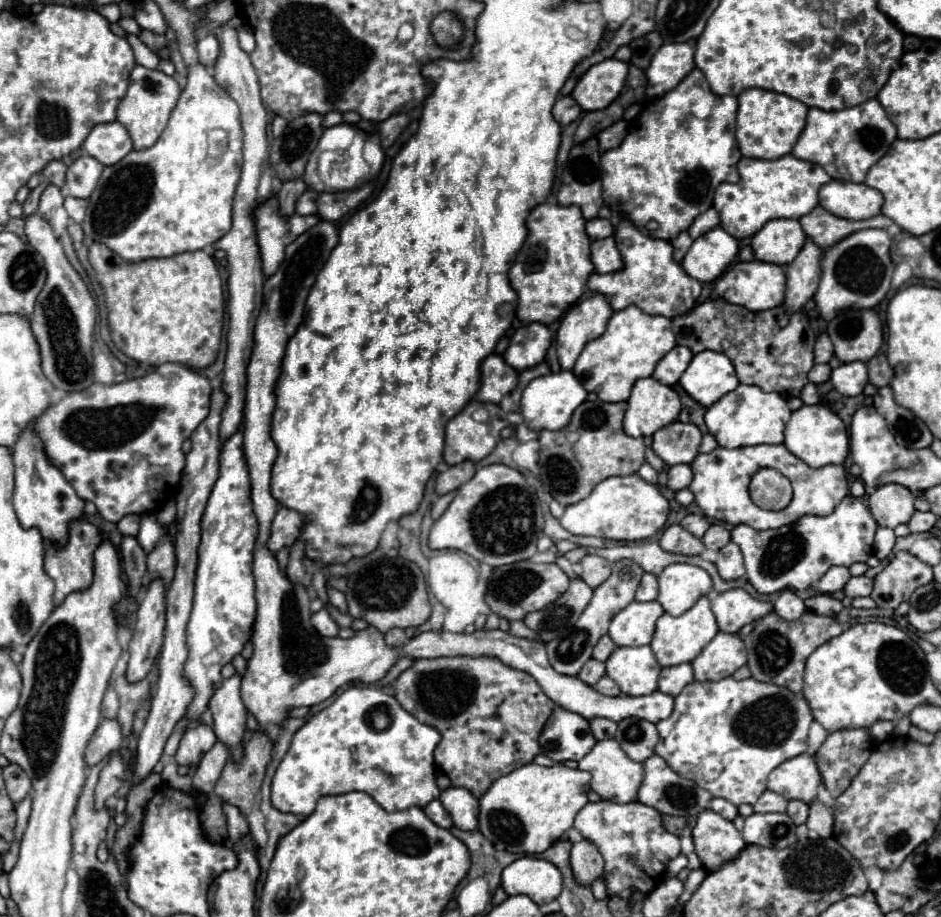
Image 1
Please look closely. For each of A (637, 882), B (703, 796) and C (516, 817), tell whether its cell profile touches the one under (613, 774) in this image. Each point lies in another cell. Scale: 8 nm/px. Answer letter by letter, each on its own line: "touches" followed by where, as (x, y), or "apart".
A: touches (619, 802)
B: touches (641, 781)
C: touches (589, 774)

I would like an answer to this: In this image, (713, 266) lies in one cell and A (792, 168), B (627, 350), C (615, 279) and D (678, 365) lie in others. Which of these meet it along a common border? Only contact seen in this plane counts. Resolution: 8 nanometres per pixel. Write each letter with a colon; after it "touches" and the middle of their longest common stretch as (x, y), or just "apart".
A: touches (728, 232)
B: apart
C: touches (689, 274)
D: apart

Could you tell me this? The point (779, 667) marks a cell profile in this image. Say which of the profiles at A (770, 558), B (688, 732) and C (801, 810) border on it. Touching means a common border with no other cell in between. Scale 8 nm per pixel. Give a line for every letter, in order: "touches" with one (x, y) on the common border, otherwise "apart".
A: apart
B: touches (775, 684)
C: apart

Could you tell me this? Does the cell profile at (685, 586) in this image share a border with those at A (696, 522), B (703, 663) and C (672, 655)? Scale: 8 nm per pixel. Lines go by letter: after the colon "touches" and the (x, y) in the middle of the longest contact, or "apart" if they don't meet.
A: apart
B: apart
C: touches (688, 608)

